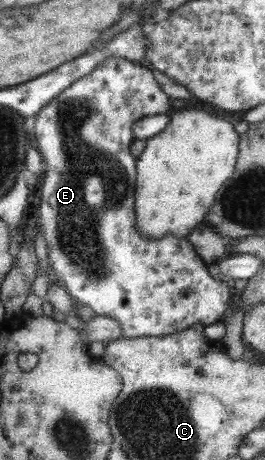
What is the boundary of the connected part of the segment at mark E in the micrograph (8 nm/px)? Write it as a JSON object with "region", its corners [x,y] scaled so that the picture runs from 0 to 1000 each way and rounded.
{"region":[[[411,122],[389,135],[366,139],[343,159],[313,170],[287,172],[283,178],[253,187],[230,202],[208,207],[185,224],[155,233],[155,241],[125,254],[132,276],[125,293],[140,307],[140,324],[155,333],[162,359],[162,400],[155,402],[155,446],[147,446],[147,493],[162,504],[162,520],[174,528],[174,550],[181,574],[200,585],[211,607],[245,624],[253,637],[275,646],[283,657],[328,663],[362,685],[396,687],[449,702],[453,728],[460,735],[562,735],[611,733],[642,726],[668,726],[675,720],[706,717],[728,704],[762,709],[819,702],[834,685],[857,672],[864,654],[864,633],[849,613],[819,615],[792,593],[781,593],[766,567],[736,554],[728,533],[713,530],[702,520],[657,515],[653,511],[615,511],[604,520],[551,520],[517,498],[517,470],[509,463],[509,402],[513,402],[513,346],[494,337],[487,322],[509,298],[502,296],[502,267],[547,252],[592,248],[626,248],[623,237],[638,233],[638,213],[585,180],[570,167],[570,152],[540,150],[540,141],[509,141],[498,130],[464,128],[457,122]]]}

